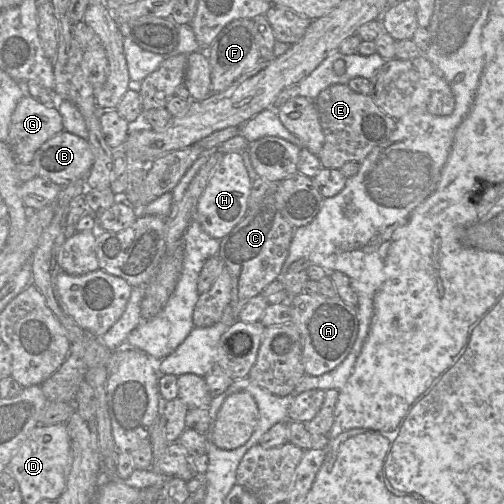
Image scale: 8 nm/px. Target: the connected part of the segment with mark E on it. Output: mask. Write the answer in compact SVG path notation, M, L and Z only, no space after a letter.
M348 84L329 86L315 102L324 133L324 144L318 156L324 168L340 169L347 162L362 162L396 129L397 121L383 112L372 96L356 93Z

